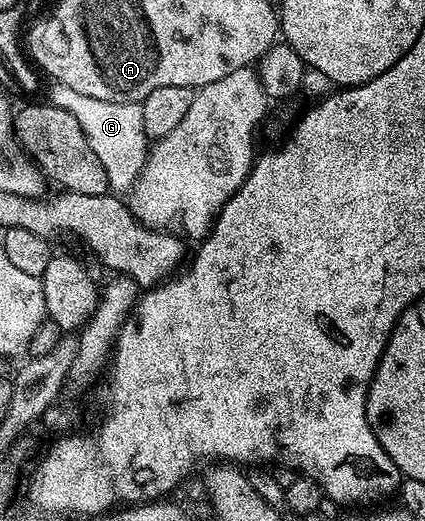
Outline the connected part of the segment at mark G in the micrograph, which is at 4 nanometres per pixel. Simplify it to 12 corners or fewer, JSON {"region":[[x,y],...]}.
{"region":[[53,83],[79,121],[110,192],[132,191],[151,146],[140,103]]}

